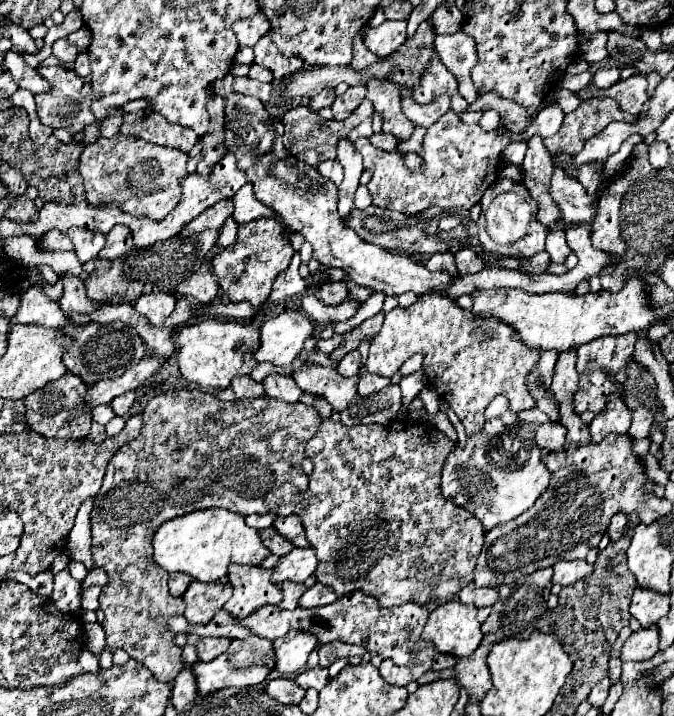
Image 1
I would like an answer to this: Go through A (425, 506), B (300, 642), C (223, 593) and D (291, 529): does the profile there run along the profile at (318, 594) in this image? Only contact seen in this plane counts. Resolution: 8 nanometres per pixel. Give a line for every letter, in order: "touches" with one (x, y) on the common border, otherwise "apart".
A: touches (329, 587)
B: apart
C: apart
D: apart

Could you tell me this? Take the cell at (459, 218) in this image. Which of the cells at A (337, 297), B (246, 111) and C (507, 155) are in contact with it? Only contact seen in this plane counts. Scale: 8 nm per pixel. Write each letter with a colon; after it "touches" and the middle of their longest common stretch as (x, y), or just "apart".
A: apart
B: touches (364, 239)
C: apart

